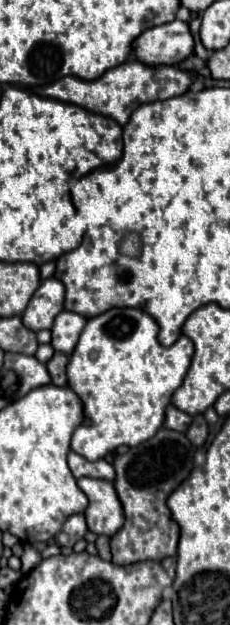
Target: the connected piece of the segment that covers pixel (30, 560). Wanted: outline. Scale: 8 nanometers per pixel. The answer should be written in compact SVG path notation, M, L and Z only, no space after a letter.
M25 543L25 551L23 551L23 557L21 557L21 573L29 573L35 565L39 565L39 561L41 561L41 555L39 555L39 551L37 549L33 549L29 543Z

